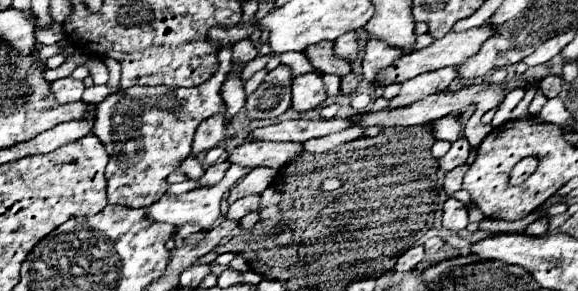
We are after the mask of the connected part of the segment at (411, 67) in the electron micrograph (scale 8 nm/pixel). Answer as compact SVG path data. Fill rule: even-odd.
M479 26L479 28L471 28L467 32L449 32L443 40L435 40L433 44L429 44L427 48L415 50L415 52L407 52L403 54L399 60L395 60L389 68L385 68L385 72L377 74L377 84L373 86L389 86L393 82L403 84L405 80L411 80L413 76L419 76L423 72L431 72L431 70L439 70L445 66L459 66L463 60L467 60L469 56L473 56L481 44L493 34L493 28L489 26Z

